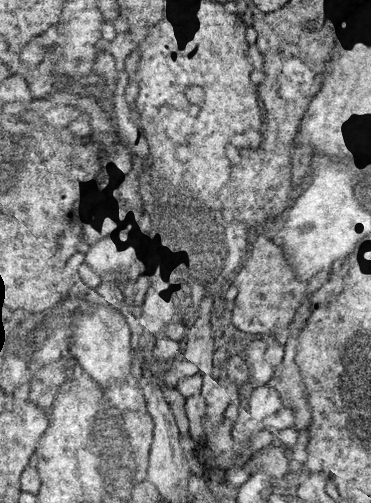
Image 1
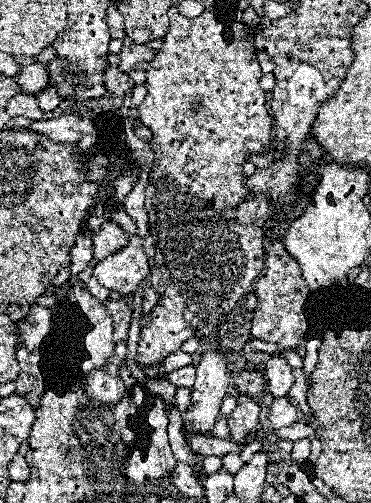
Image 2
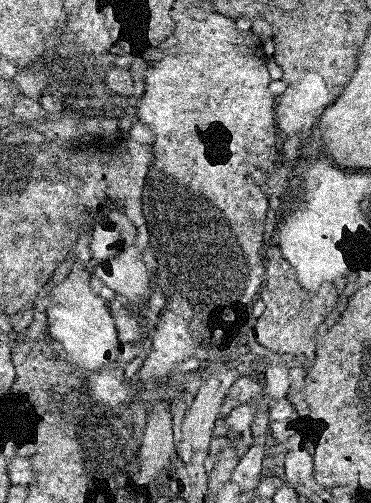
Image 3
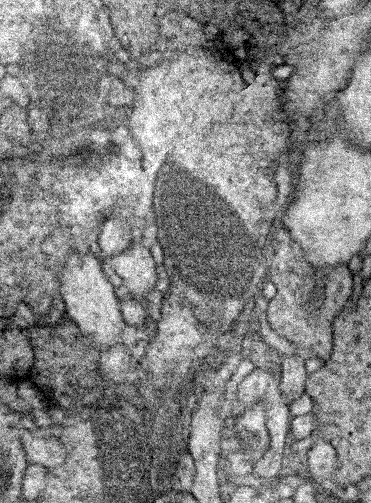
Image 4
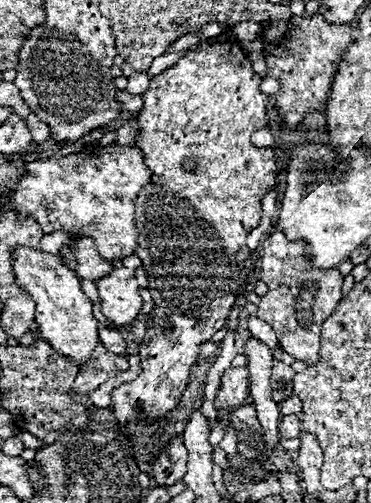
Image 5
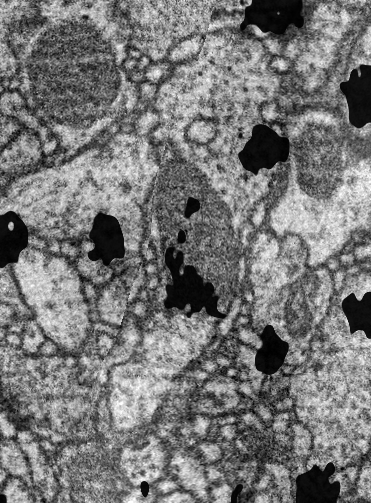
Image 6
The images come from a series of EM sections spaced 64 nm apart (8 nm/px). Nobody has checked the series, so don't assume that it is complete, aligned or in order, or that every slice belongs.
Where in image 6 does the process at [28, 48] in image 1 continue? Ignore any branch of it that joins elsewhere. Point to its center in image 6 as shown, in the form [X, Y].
[12, 105]

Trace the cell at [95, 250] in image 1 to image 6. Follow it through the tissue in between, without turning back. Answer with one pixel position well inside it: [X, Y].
[118, 301]

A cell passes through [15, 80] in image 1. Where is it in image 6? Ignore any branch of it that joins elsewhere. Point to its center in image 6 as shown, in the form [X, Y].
[25, 151]

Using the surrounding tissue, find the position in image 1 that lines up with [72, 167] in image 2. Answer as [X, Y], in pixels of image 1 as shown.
[59, 155]

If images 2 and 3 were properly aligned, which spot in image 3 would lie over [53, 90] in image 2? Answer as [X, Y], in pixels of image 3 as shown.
[55, 89]

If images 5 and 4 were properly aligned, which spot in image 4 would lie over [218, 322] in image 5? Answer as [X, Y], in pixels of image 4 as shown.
[224, 327]

